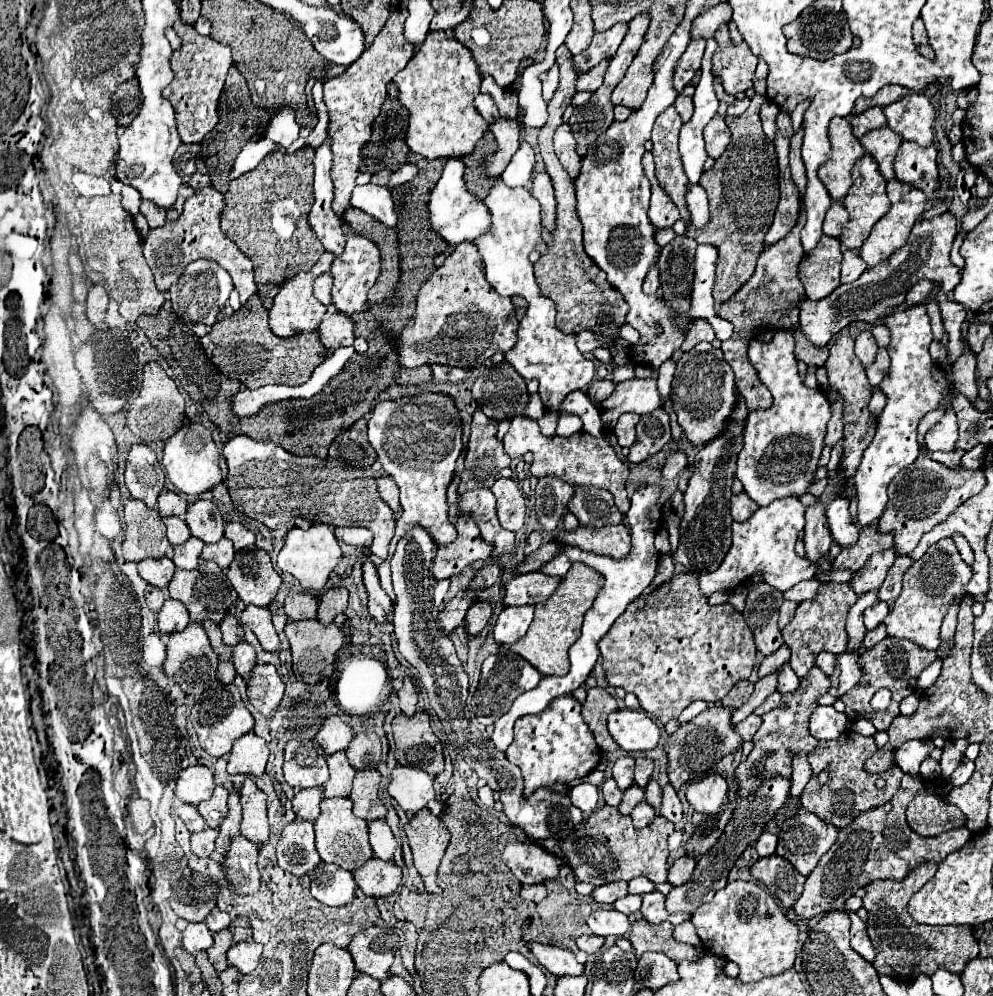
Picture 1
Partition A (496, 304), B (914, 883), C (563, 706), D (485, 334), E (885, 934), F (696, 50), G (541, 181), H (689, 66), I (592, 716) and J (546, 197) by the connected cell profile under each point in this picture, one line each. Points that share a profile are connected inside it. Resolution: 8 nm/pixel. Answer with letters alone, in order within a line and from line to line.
A D
B E
C
F H
G J
I

